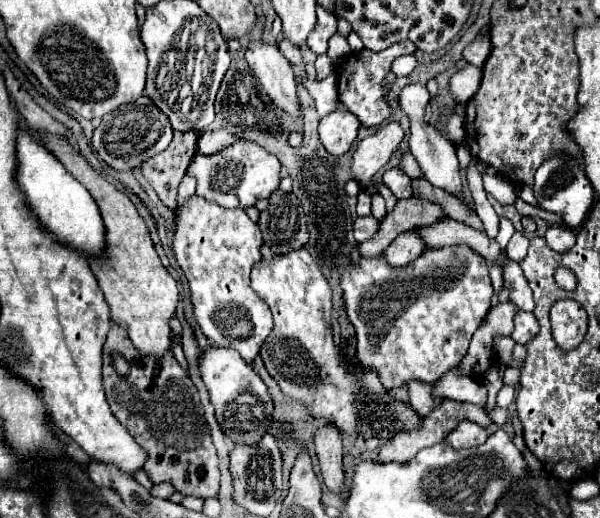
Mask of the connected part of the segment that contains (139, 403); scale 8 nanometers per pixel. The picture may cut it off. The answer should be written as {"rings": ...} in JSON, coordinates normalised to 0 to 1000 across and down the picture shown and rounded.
{"rings":[[[187,625],[177,649],[173,680],[170,680],[170,737],[177,749],[177,772],[187,788],[187,799],[200,811],[200,819],[217,834],[233,865],[243,869],[247,884],[240,892],[240,911],[257,934],[280,931],[303,958],[327,961],[353,961],[367,942],[367,911],[363,911],[363,880],[350,846],[350,830],[340,807],[340,788],[333,780],[333,764],[327,745],[320,741],[310,714],[297,703],[287,680],[273,680],[270,691],[237,687],[217,660],[207,633]]]}

